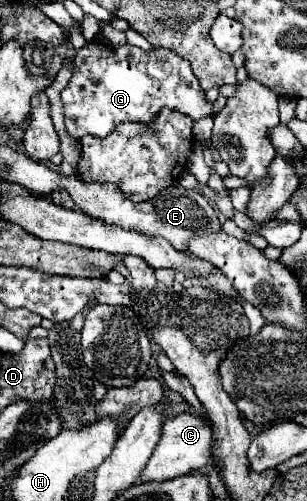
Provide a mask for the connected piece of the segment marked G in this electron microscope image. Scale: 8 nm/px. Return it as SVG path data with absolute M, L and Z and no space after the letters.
M88 43L84 49L76 51L74 75L62 91L62 103L66 131L72 139L84 135L106 137L122 121L150 125L162 107L176 109L194 121L212 115L212 103L204 99L204 91L200 89L190 63L164 47L142 51L130 45L112 49L104 43Z

